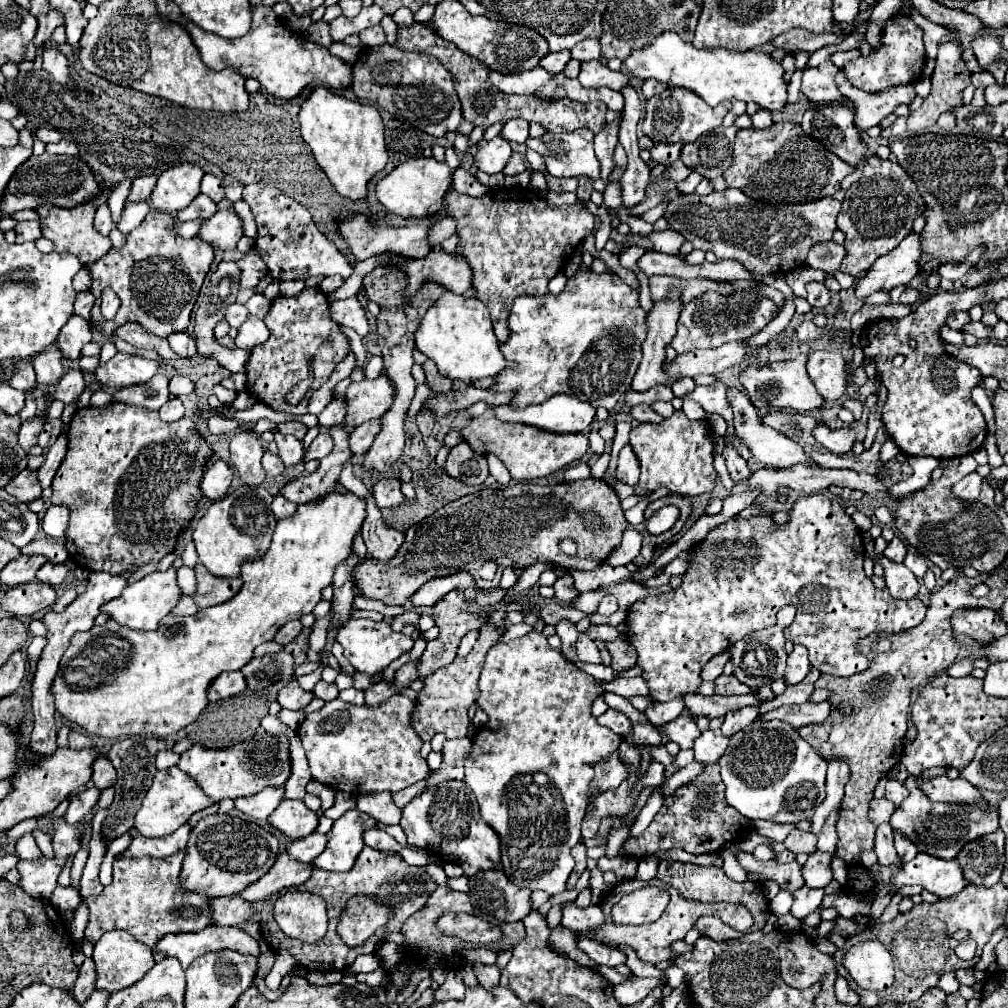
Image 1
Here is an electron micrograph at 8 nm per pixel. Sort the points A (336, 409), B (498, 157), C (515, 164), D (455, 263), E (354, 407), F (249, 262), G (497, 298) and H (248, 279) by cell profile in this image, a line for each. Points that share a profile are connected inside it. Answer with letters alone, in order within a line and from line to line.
A
B
C
D
E
F H
G

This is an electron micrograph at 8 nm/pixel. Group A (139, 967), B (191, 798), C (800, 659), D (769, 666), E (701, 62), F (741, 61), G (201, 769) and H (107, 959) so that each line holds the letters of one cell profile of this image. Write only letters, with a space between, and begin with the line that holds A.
A H
B
C
D
E F
G

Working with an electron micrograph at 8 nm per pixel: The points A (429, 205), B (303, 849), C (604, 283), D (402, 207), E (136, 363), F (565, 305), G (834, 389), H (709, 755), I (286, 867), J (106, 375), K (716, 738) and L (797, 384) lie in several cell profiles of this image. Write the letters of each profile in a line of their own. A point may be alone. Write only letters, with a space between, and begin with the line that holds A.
A D
B
C F
E J
G
H K
I
L

